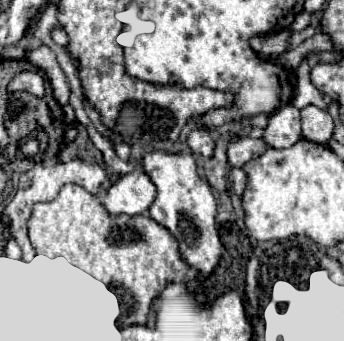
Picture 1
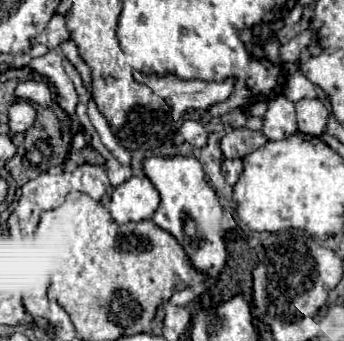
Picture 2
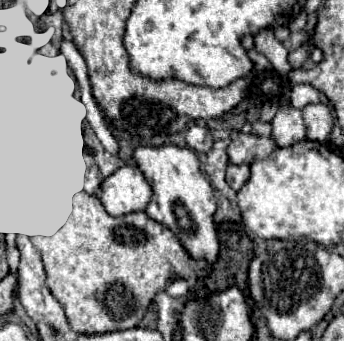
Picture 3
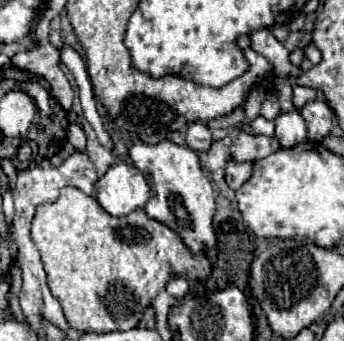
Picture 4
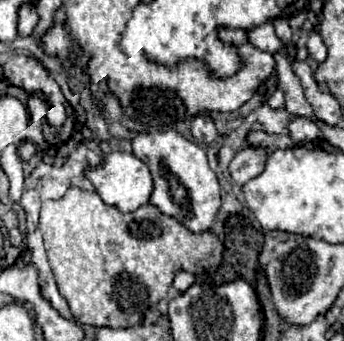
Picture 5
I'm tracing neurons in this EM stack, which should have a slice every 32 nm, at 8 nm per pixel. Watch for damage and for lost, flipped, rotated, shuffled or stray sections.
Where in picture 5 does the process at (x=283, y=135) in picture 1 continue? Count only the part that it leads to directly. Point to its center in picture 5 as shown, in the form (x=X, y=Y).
(x=302, y=129)

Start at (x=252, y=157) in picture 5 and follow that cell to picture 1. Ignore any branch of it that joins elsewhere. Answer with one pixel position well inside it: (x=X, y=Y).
(x=238, y=179)

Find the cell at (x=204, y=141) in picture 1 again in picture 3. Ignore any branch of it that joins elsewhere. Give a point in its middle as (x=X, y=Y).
(x=199, y=139)

